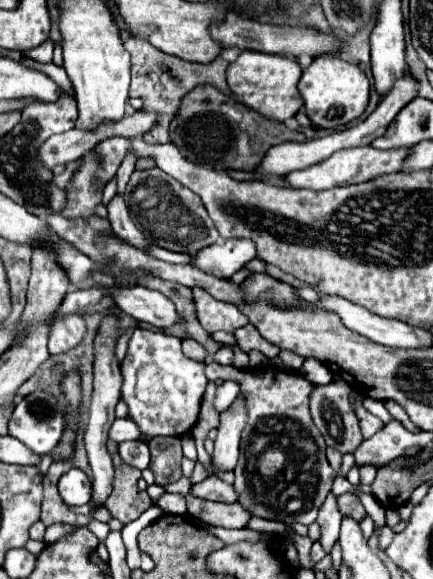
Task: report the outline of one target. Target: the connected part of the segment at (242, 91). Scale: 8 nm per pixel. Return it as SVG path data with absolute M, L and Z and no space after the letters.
M245 50L239 54L239 58L229 64L227 68L227 84L229 90L243 100L245 106L253 108L255 112L263 114L265 118L285 122L293 118L301 106L303 98L297 90L297 82L301 78L301 66L295 58L279 56L279 54L263 54L263 52L251 52Z

